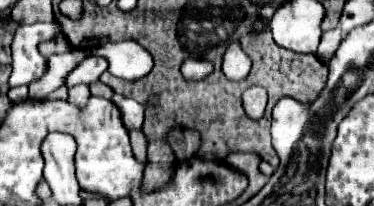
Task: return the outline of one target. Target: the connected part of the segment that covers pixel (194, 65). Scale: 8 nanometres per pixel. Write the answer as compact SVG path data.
M188 58L182 64L182 76L186 80L202 80L208 78L210 72L214 72L214 64L210 60L200 60L200 58Z

